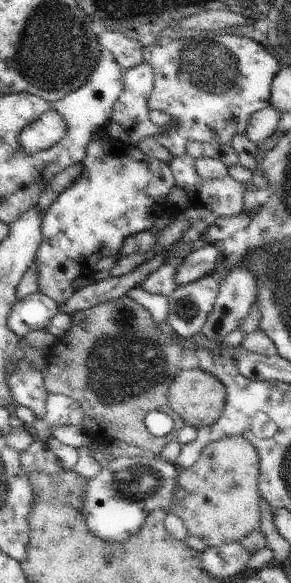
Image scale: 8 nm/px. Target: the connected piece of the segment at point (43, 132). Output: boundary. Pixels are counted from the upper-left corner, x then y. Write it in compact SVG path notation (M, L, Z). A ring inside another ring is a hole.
M55 110L43 112L32 124L29 124L18 137L23 154L37 154L59 143L67 134L67 124Z

